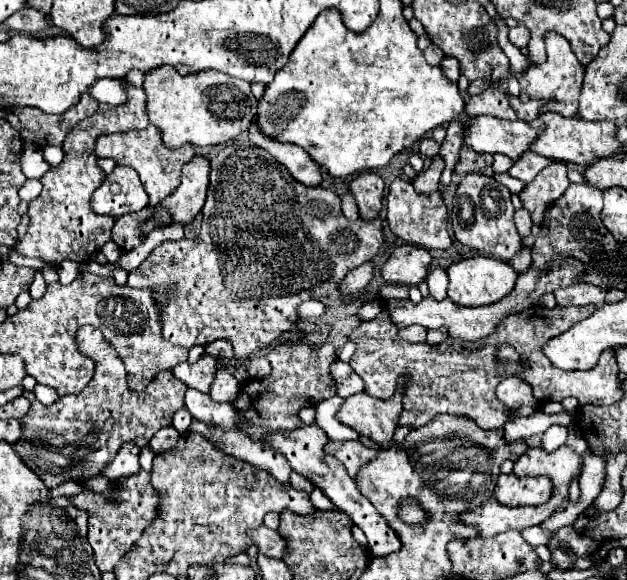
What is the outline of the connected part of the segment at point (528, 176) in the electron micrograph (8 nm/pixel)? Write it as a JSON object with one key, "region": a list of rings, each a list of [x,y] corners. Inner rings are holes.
{"region":[[[528,152],[524,154],[520,160],[516,160],[516,164],[510,168],[510,174],[514,178],[520,178],[524,182],[532,182],[536,178],[536,174],[540,170],[544,170],[548,164],[552,164],[554,160],[548,160],[536,152]]]}

